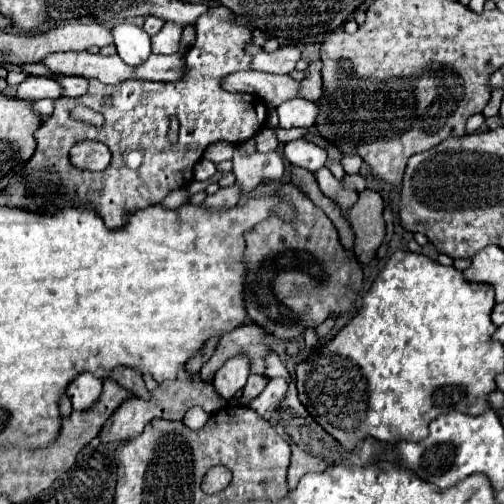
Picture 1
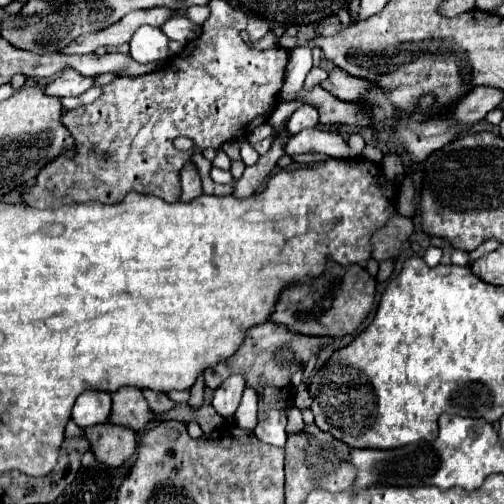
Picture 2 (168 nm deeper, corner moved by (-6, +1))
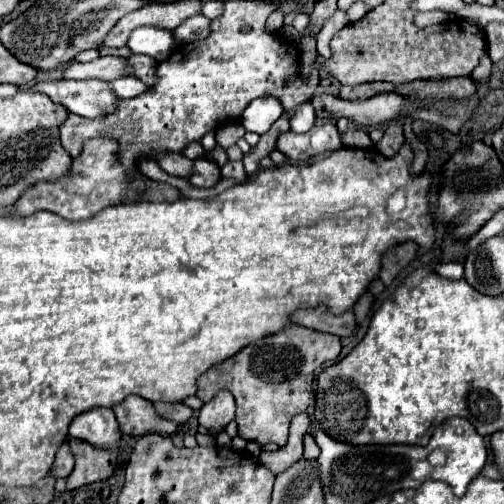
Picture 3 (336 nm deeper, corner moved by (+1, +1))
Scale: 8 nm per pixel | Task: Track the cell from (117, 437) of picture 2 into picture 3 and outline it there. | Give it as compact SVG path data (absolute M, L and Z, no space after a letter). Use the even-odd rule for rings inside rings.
M69 438L69 446L75 458L75 468L67 478L67 490L75 490L97 480L105 480L113 474L117 450L101 450L77 438Z

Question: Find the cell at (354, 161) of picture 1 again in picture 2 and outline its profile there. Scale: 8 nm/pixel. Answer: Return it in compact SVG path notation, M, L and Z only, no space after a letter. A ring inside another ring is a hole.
M354 134L354 136L350 136L348 138L348 146L350 146L350 150L354 152L352 156L350 156L350 160L358 160L360 156L362 156L362 150L364 150L364 138L362 136L358 136L358 134Z

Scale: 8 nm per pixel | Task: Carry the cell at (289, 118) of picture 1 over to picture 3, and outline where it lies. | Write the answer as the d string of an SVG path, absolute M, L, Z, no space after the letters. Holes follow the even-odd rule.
M303 102L301 106L295 108L293 116L291 116L291 130L293 132L307 132L315 126L317 116L315 116L315 108L311 106L311 102Z

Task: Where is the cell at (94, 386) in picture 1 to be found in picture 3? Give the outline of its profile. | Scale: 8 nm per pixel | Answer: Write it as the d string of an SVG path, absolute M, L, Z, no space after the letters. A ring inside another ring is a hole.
M93 408L79 414L69 426L69 436L103 450L117 448L121 442L121 430L111 408Z

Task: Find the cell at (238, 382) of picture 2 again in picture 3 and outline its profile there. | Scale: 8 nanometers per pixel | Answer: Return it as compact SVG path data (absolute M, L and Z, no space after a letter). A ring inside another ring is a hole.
M229 392L217 394L213 402L207 402L199 412L199 424L211 434L219 434L235 418L235 400Z

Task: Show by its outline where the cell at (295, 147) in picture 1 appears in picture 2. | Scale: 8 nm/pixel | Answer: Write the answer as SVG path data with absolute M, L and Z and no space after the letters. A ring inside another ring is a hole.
M310 128L302 130L300 134L290 136L286 144L286 154L296 156L296 154L326 154L330 158L346 158L350 154L348 144L336 134L328 132L324 128Z

